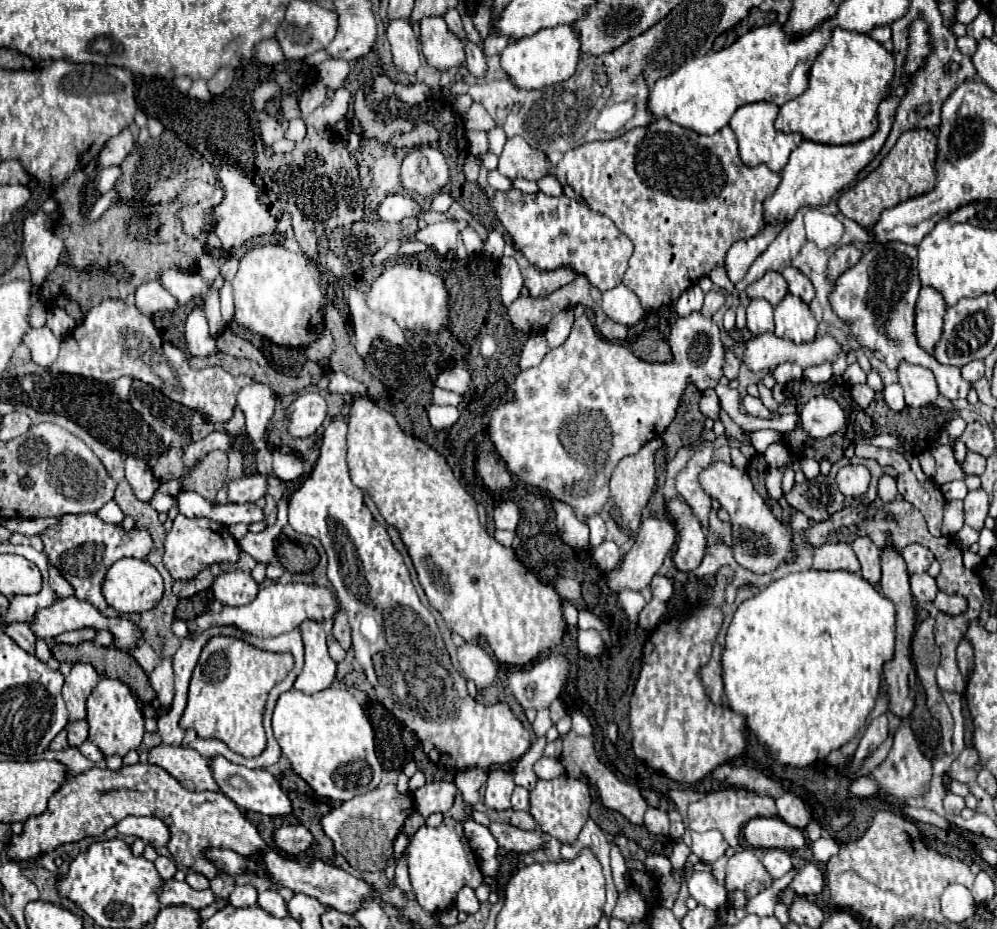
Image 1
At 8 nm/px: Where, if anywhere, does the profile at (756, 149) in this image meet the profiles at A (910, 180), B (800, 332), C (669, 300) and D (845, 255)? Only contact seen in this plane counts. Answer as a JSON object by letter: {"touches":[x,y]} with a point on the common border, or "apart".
{"A":"apart","B":"apart","C":{"touches":[743,161]},"D":"apart"}

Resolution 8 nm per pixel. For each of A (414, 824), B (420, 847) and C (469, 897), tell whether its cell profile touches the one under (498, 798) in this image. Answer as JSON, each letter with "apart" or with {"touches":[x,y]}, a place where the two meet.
{"A":"apart","B":"apart","C":"apart"}

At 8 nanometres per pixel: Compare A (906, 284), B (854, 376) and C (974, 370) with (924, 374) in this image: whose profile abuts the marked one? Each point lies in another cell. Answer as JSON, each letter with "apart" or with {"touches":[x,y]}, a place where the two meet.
{"A":{"touches":[923,366]},"B":"apart","C":"apart"}

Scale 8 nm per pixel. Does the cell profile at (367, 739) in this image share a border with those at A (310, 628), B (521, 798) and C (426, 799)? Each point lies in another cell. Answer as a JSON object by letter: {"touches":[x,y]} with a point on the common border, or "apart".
{"A":{"touches":[312,692]},"B":"apart","C":"apart"}

